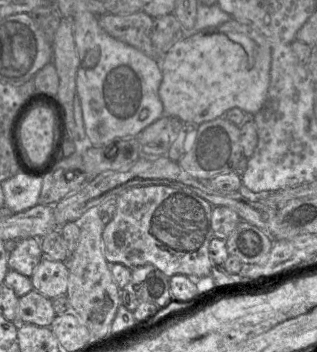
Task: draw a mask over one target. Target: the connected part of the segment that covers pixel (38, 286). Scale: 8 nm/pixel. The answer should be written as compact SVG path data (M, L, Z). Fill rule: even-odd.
M43 253L42 260L35 268L30 278L34 290L43 294L49 299L55 299L61 295L66 295L68 288L68 277L69 277L69 268L66 262L52 260L49 257L45 257Z

